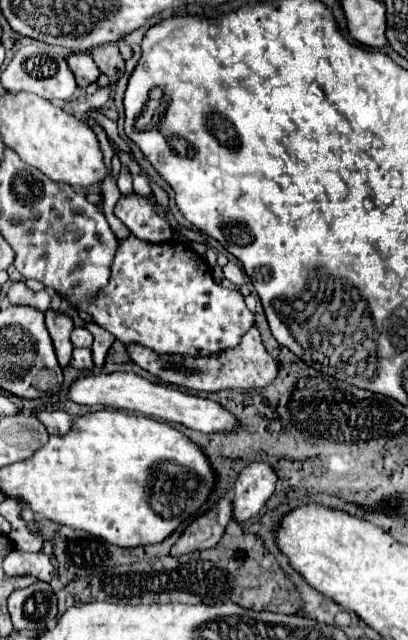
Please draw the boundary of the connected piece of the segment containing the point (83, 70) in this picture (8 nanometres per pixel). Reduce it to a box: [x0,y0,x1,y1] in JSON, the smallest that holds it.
[67,52,101,88]

